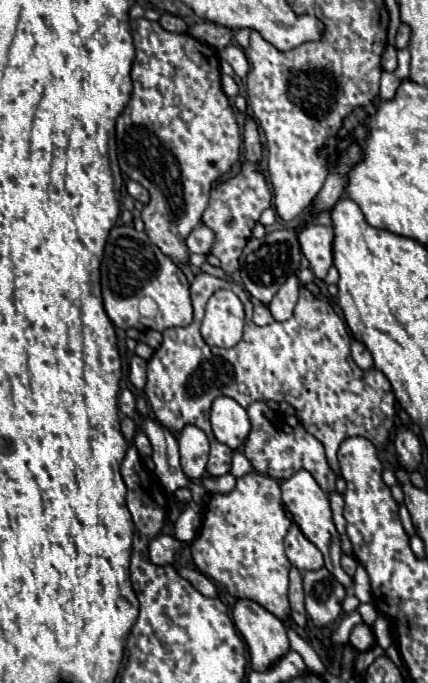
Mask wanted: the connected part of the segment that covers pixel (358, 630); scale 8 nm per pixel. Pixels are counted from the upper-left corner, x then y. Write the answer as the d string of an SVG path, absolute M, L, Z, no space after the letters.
M359 623L351 629L351 635L349 635L349 643L357 649L357 651L367 651L375 645L375 637L371 633L371 627L367 623Z

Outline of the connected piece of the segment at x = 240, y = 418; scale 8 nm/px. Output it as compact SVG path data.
M217 397L213 401L211 425L215 427L217 441L231 449L241 447L251 431L247 411L231 397Z

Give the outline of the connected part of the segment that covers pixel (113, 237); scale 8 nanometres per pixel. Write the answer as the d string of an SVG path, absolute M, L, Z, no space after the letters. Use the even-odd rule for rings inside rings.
M129 225L113 227L109 233L105 257L101 261L101 291L103 307L111 323L119 329L135 327L137 331L165 331L169 327L187 327L193 321L193 305L187 277L157 245L147 241L145 233L139 233L135 231L135 227ZM139 297L155 299L157 315L153 319L145 319L139 315Z

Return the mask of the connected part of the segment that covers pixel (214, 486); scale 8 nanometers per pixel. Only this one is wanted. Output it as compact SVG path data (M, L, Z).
M227 473L227 475L223 475L223 477L205 477L203 479L203 487L209 491L209 493L221 493L221 495L227 495L227 493L231 493L233 489L235 489L235 483L237 483L237 479L231 475L231 473Z

